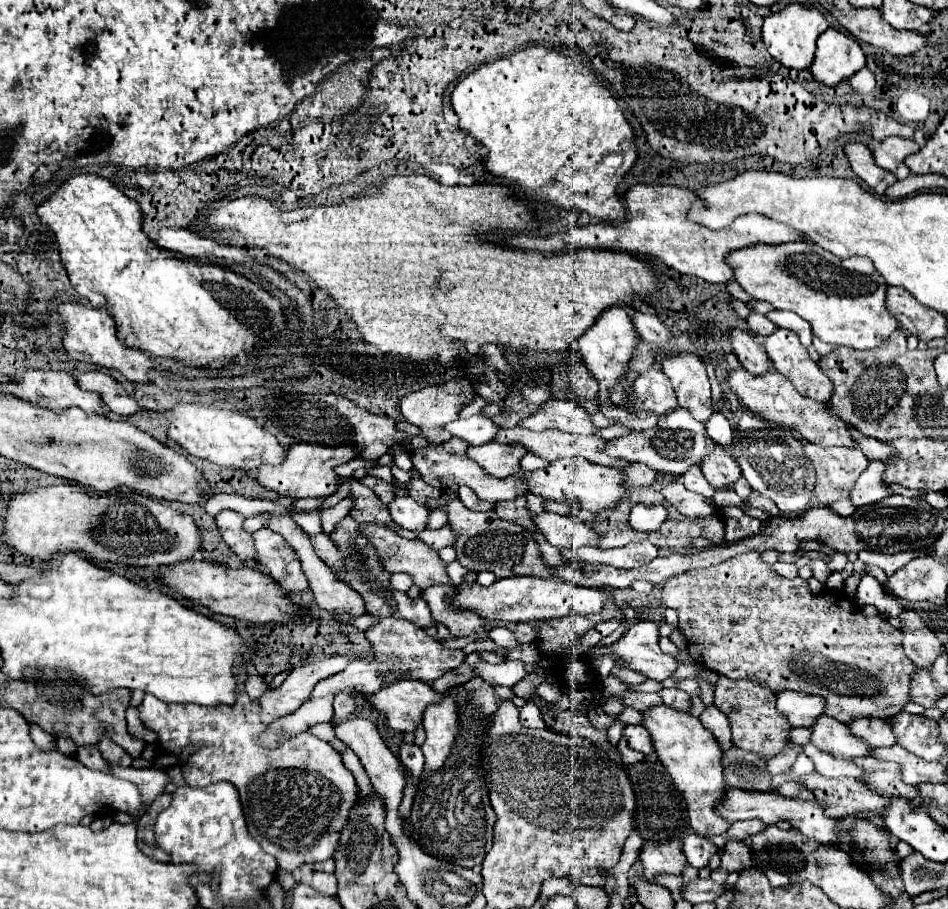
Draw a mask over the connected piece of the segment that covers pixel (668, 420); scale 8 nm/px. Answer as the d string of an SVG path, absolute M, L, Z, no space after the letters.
M674 409L666 413L662 419L662 427L630 429L626 435L608 439L604 445L604 453L608 453L610 457L644 463L656 471L668 471L674 475L682 475L690 465L698 465L702 457L710 455L712 451L714 451L714 443L706 435L704 425L694 417L690 417L686 409Z

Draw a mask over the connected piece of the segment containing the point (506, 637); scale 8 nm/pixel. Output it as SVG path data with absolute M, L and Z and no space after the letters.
M496 627L496 629L492 629L492 631L488 633L488 637L490 637L498 647L504 647L504 649L516 649L516 647L522 645L522 643L514 637L514 633L512 633L510 629L506 629L506 627Z

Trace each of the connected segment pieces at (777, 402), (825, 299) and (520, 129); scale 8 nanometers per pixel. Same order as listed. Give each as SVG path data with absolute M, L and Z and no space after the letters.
M740 367L740 369L732 371L732 375L726 379L726 385L738 395L740 403L746 407L748 413L752 413L758 419L764 419L772 425L784 425L788 429L796 429L802 433L802 437L808 443L816 443L820 447L832 447L832 445L856 447L856 443L850 439L846 423L838 421L836 417L830 417L824 403L810 401L808 397L802 397L800 393L796 393L794 385L790 385L790 381L776 371L758 377L758 375L746 373L746 369Z
M792 241L782 245L760 243L738 251L730 251L726 255L726 265L730 265L730 269L734 271L734 281L738 281L740 287L752 299L768 301L774 309L784 309L800 315L804 321L810 323L812 335L822 339L824 343L846 345L852 349L874 349L892 331L898 329L896 319L890 317L884 307L884 295L888 285L876 273L874 265L870 265L870 261L866 261L864 257L838 259L832 253L826 253L824 249L818 249L816 245L810 245L804 241Z
M530 45L458 81L452 91L452 107L460 119L460 129L488 149L486 171L516 185L526 199L548 201L567 211L578 209L604 221L618 221L624 217L616 187L636 161L634 133L616 99L582 61L542 45Z

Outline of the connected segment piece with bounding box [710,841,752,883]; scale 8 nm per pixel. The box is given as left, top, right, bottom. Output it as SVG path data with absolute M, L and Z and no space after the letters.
M730 841L724 847L724 853L720 857L720 865L710 871L710 879L716 883L726 883L728 873L750 867L750 861L752 861L752 853L750 853L748 845L742 841Z

